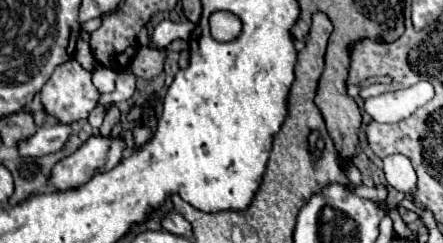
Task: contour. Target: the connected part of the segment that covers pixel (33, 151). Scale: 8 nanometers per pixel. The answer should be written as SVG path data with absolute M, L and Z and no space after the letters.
M64 123L42 125L38 127L36 135L32 135L30 139L18 145L18 151L20 155L28 155L28 157L48 155L48 153L60 151L68 141L68 137L70 137L70 125L64 125Z

